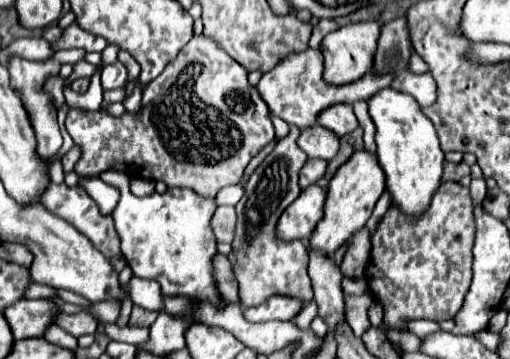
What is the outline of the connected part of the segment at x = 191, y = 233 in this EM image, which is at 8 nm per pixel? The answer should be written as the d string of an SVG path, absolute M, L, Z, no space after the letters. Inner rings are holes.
M109 170L109 172L103 172L99 178L117 186L121 192L119 204L113 210L113 220L115 220L115 230L121 238L121 252L125 256L127 266L133 270L133 274L141 276L141 278L157 280L161 284L163 296L187 296L195 302L205 300L205 302L221 308L225 304L225 300L219 294L217 284L213 280L213 256L217 254L217 238L211 228L211 218L217 210L215 198L199 196L191 188L169 188L165 194L153 192L145 198L139 198L139 196L131 194L129 176L125 176L125 172Z

